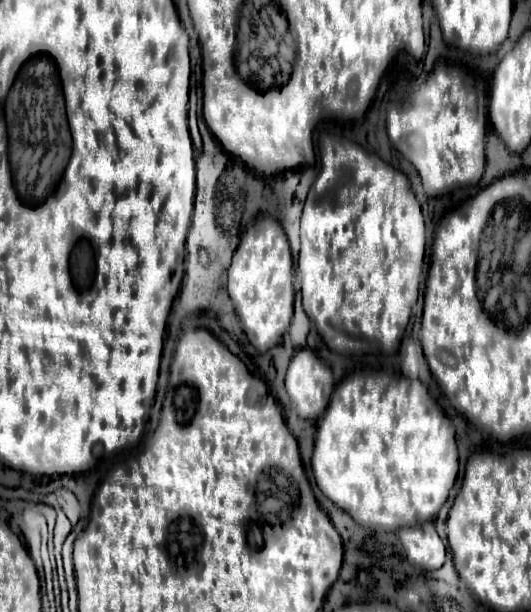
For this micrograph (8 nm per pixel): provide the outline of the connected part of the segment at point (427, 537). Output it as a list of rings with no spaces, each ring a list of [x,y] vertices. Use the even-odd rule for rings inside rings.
[[[433,522],[413,526],[413,528],[401,528],[399,540],[411,564],[423,570],[437,570],[443,566],[447,552]]]

